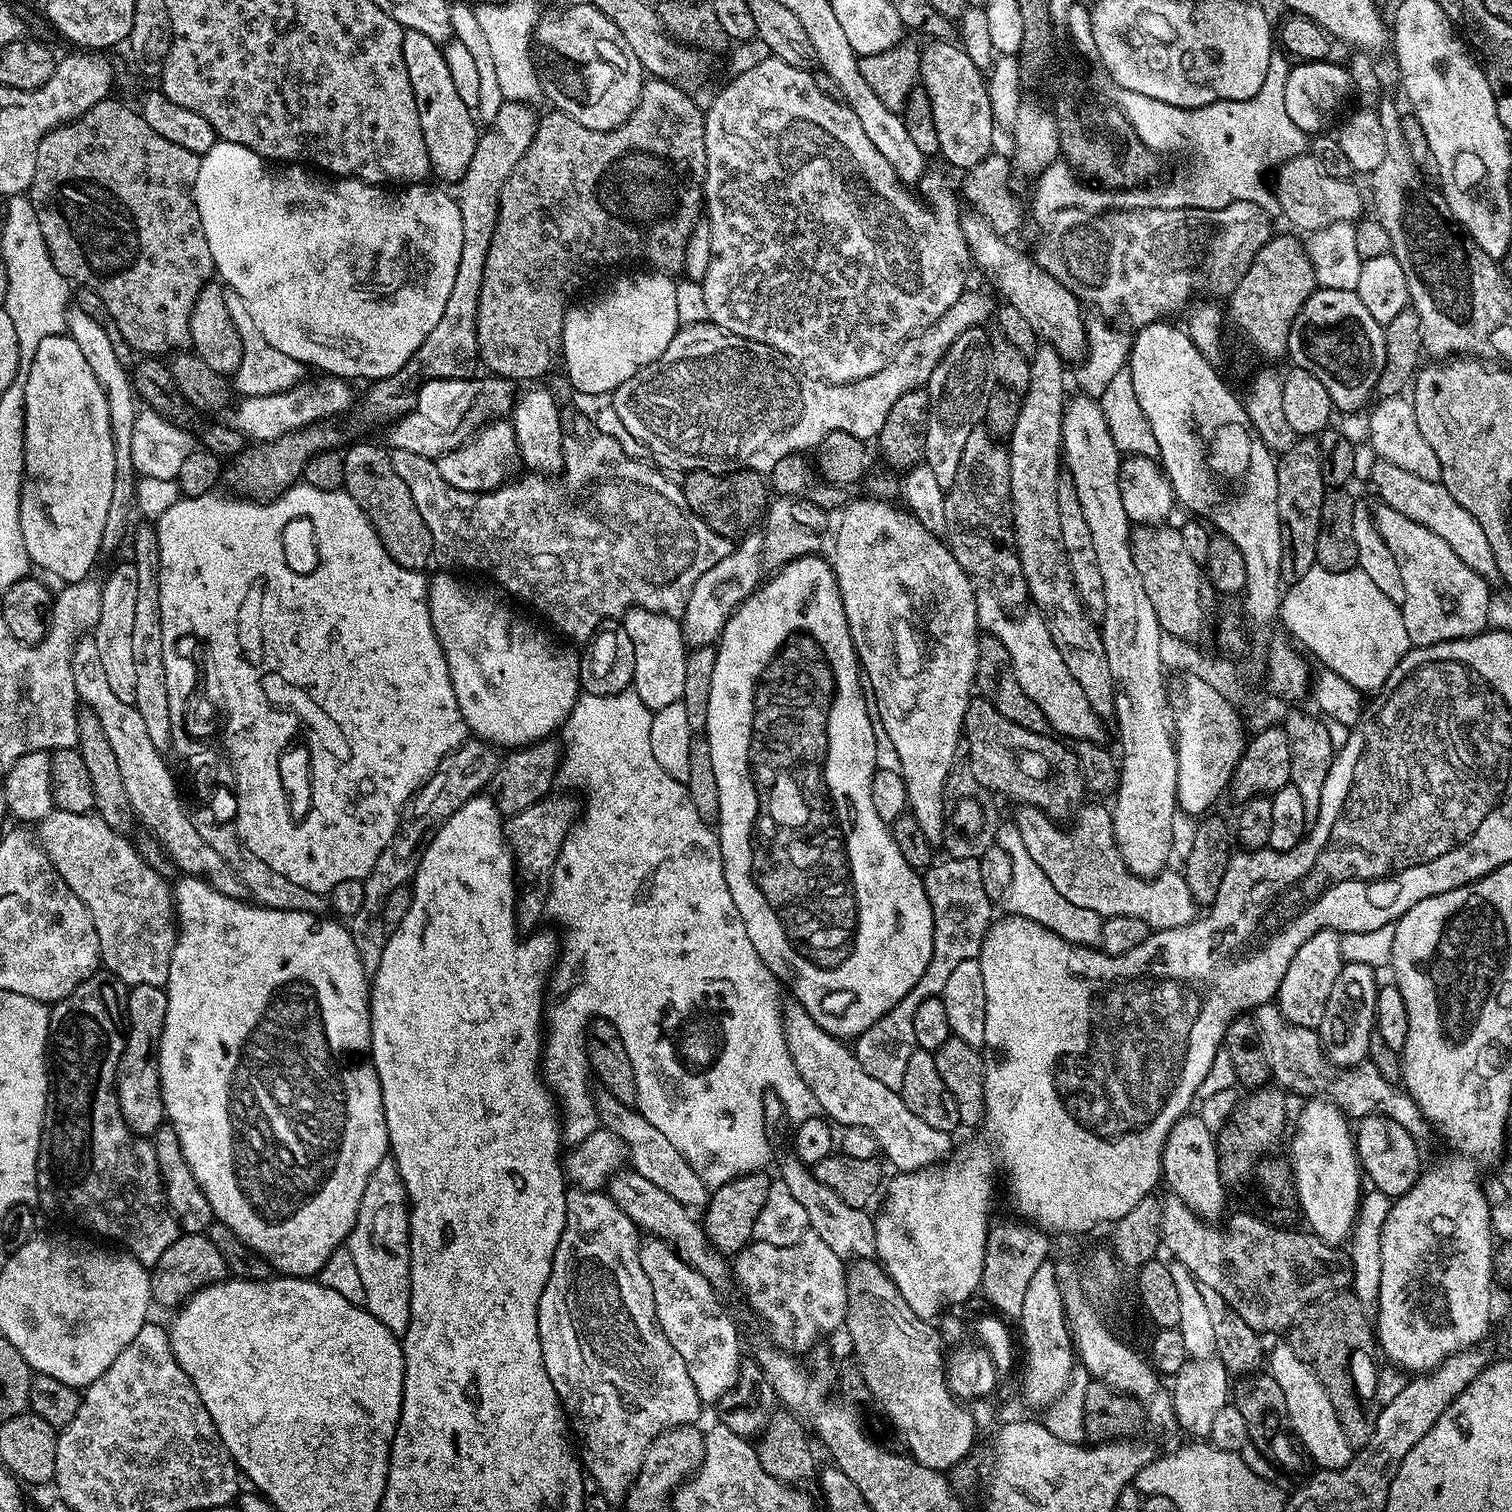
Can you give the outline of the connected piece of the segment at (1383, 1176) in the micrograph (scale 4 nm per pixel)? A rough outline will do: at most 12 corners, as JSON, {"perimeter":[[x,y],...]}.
{"perimeter":[[1382,1115],[1354,1128],[1373,1189],[1406,1194],[1420,1176],[1421,1145]]}

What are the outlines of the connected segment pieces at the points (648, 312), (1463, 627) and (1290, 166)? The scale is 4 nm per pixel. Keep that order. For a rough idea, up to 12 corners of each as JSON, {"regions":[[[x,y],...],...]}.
{"regions":[[[632,272],[569,307],[562,364],[611,394],[682,325],[669,273]],[[1380,504],[1417,648],[1488,628],[1489,581]],[[1311,154],[1275,169],[1276,200],[1304,234],[1366,208]]]}

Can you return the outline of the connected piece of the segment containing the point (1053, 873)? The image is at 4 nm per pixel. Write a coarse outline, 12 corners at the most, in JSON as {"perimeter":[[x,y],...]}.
{"perimeter":[[1087,804],[1072,836],[1038,808],[1014,822],[1050,886],[1101,918],[1186,926],[1183,875],[1134,875],[1111,811]]}

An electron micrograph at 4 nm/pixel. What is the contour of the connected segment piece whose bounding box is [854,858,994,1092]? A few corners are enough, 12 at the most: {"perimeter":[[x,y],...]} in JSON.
{"perimeter":[[979,859],[925,883],[934,950],[914,990],[855,1037],[862,1070],[899,1092],[914,1014],[979,957],[994,923]]}

